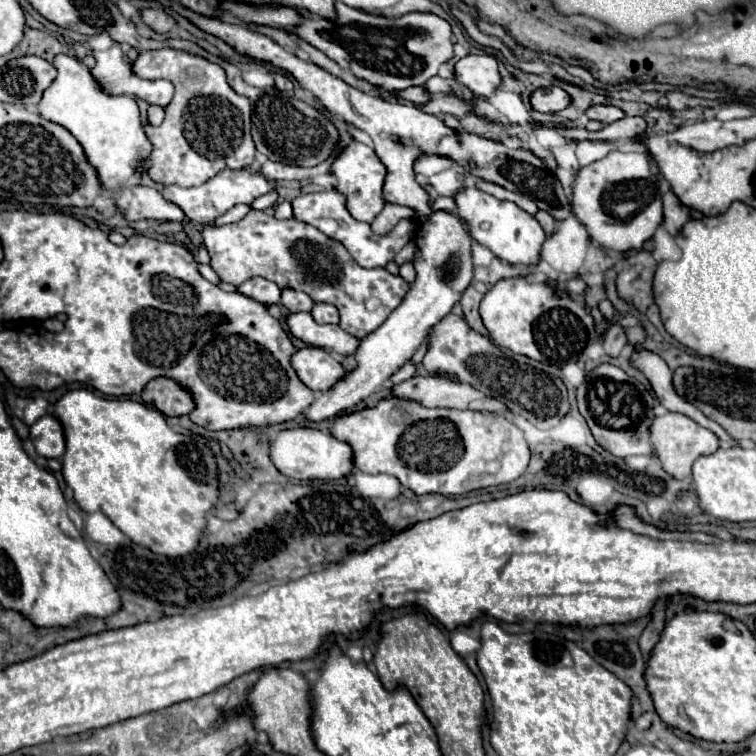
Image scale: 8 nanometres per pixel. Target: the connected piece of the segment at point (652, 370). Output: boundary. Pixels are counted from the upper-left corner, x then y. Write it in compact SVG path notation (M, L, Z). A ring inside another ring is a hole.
M635 350L631 360L633 360L633 366L635 366L637 370L641 370L641 372L647 376L647 380L649 380L651 386L653 386L653 392L657 394L659 402L661 402L667 410L689 416L691 420L695 420L695 422L701 424L703 428L709 428L711 432L715 432L721 440L729 442L731 446L737 444L737 440L733 440L717 422L709 420L699 408L695 408L693 404L689 404L687 400L683 400L683 398L675 392L675 388L673 388L673 372L669 370L669 366L665 364L663 358L659 358L659 356L653 354L653 352L647 352L647 350Z

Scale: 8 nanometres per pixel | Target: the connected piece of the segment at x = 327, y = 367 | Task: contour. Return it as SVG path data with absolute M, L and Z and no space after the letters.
M313 346L297 350L295 356L291 356L291 364L299 380L303 380L303 384L315 392L333 388L347 374L343 364L337 362L327 350Z

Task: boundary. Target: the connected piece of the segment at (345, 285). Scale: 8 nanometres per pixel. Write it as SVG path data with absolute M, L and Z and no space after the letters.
M251 210L239 222L233 222L233 224L221 226L221 228L207 226L203 230L203 244L209 250L209 258L211 258L209 266L217 272L217 276L223 282L239 286L241 282L245 282L253 276L261 276L261 278L275 282L279 288L301 290L301 292L309 294L313 298L313 302L327 302L327 304L337 306L339 314L341 314L339 326L359 340L365 338L367 334L371 334L375 328L379 328L385 322L385 318L403 302L405 292L409 290L409 284L401 276L393 276L385 268L373 268L373 270L361 268L341 242L331 240L315 226L309 226L295 218L277 220L275 216L267 216L265 212Z

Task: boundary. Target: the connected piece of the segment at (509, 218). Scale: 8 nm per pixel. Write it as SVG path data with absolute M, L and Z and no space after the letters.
M471 186L457 190L453 194L453 200L457 204L457 216L465 218L467 232L483 246L487 246L497 258L509 262L509 264L537 264L539 252L545 242L545 232L541 224L521 210L517 204L509 200L497 200L495 196Z

